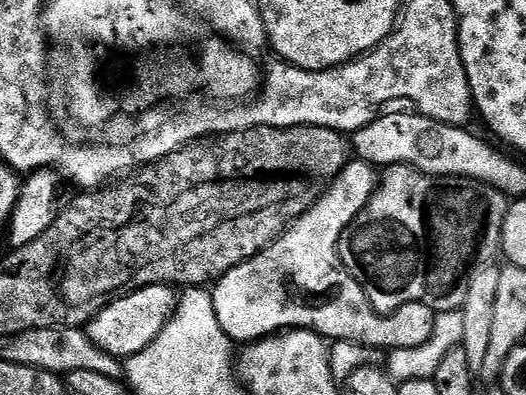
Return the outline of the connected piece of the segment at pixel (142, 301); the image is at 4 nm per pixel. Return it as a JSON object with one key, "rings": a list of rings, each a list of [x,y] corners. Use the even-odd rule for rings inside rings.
{"rings":[[[167,284],[146,286],[129,296],[118,298],[112,304],[106,305],[93,320],[88,321],[86,331],[90,342],[94,342],[94,346],[98,346],[106,354],[117,358],[138,354],[146,350],[146,346],[150,346],[150,342],[154,342],[154,338],[158,338],[158,334],[168,325],[176,310],[177,299],[177,289]]]}

